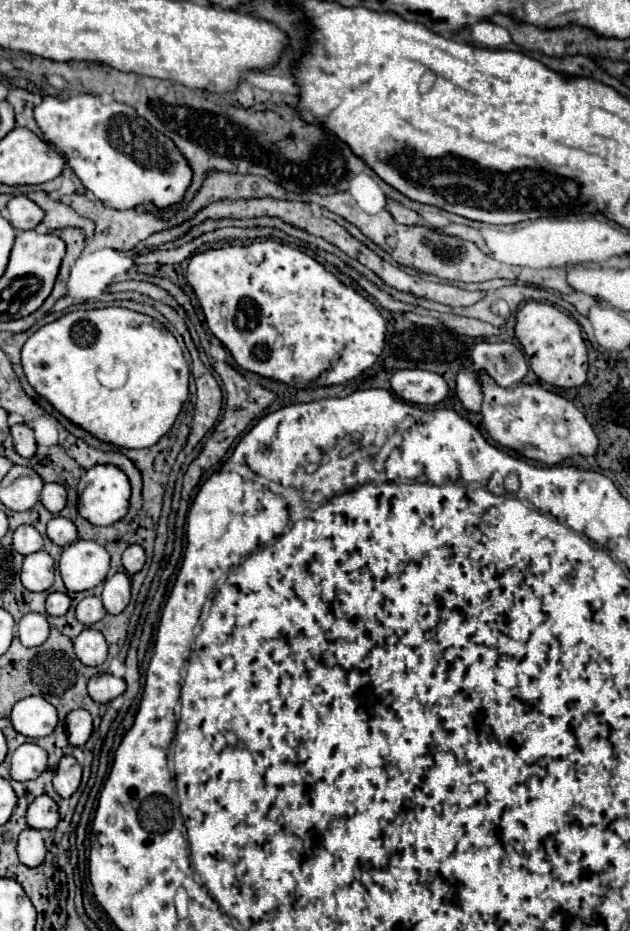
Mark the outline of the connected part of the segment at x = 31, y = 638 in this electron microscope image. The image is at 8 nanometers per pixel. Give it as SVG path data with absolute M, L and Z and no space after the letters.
M36 612L26 614L26 616L20 620L18 628L20 628L18 638L20 638L20 642L22 642L24 646L28 646L28 648L30 648L30 646L40 646L40 644L48 638L48 634L50 634L50 626L48 626L46 618L44 618L42 614L36 614Z

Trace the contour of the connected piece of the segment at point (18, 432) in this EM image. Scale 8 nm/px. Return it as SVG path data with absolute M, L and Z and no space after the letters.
M16 424L10 428L14 448L22 458L32 458L36 452L36 442L34 442L34 432L26 424Z

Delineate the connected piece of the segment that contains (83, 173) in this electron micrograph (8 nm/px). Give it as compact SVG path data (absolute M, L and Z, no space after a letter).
M76 94L68 100L44 96L34 108L34 118L46 142L56 144L66 156L82 186L110 208L130 210L150 202L158 210L168 210L184 200L192 184L192 168L176 144L126 104L114 100L102 104L92 94Z

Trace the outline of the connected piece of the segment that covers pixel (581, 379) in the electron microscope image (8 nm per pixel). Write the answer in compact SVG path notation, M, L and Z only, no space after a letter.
M526 302L516 316L516 336L528 356L530 368L542 382L558 388L578 388L586 382L588 354L582 330L576 320L572 320L552 304Z

